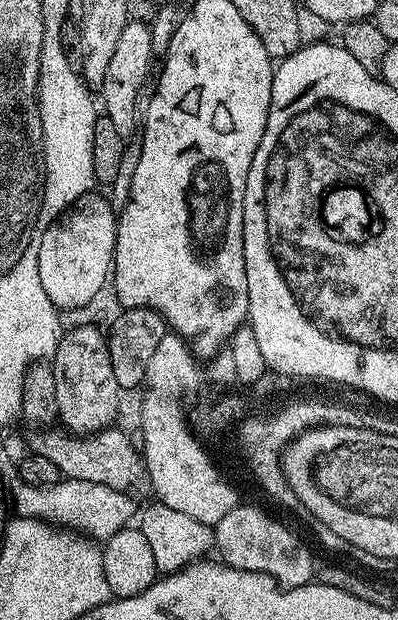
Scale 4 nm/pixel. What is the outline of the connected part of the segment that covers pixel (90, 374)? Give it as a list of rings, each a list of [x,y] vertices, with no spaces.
[[[75,327],[66,332],[53,354],[53,374],[55,376],[55,414],[58,422],[66,430],[80,436],[90,437],[96,431],[105,431],[116,422],[119,415],[119,395],[117,377],[113,377],[113,365],[109,361],[107,335],[95,327]]]

